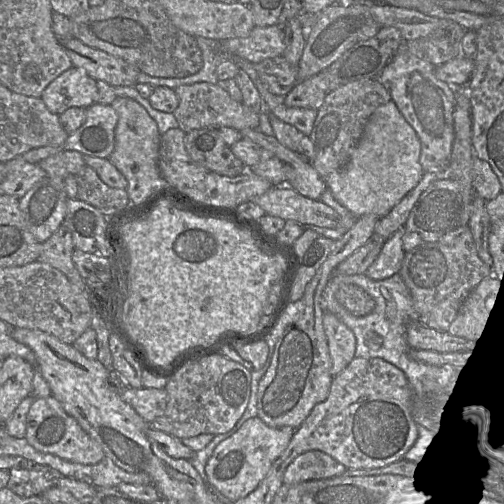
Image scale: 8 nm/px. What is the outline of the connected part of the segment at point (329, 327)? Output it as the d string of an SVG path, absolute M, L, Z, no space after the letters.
M330 312L324 313L323 327L332 361L331 374L335 377L355 357L356 338L353 331Z

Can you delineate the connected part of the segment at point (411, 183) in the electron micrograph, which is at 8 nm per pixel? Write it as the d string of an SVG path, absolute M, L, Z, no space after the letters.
M391 100L373 112L349 161L342 168L329 173L324 182L333 197L357 218L365 214L375 214L380 218L387 215L421 179L420 154L421 145L416 132Z

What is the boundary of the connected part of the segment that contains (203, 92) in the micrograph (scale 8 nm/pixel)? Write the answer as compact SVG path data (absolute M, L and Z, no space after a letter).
M196 82L182 84L174 89L178 97L178 106L173 115L178 128L185 133L195 129L230 127L238 131L244 129L258 129L259 114L231 98L229 93L218 84Z

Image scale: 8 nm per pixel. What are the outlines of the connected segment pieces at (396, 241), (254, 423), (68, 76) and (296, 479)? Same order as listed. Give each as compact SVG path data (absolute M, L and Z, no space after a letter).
M400 228L384 242L378 257L366 270L366 276L373 280L384 280L399 272L405 255L403 234L404 229Z
M258 416L249 418L215 447L205 466L209 481L231 502L247 496L266 477L274 461L288 447L295 430L290 426L270 427Z
M75 67L59 73L43 89L40 99L53 114L71 107L87 108L95 103L96 81Z
M311 450L298 455L286 468L284 484L298 484L341 476L347 468L332 456L320 450Z

